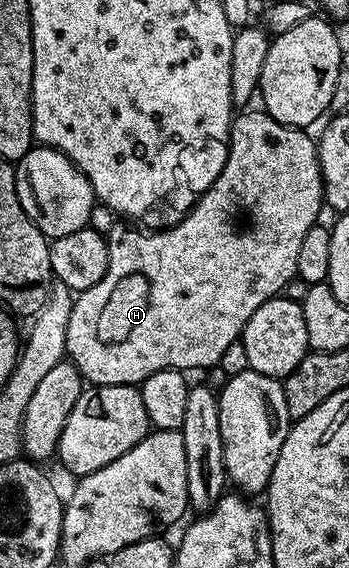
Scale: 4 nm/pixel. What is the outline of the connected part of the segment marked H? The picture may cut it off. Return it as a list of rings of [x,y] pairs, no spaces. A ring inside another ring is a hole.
[[[243,109],[242,114],[230,123],[230,147],[224,168],[220,176],[202,193],[202,197],[195,202],[186,217],[178,221],[175,226],[168,226],[153,232],[143,232],[141,229],[129,230],[126,226],[114,226],[108,233],[108,268],[104,276],[92,288],[81,291],[75,297],[72,308],[72,320],[68,320],[68,336],[66,337],[65,357],[73,362],[74,367],[81,372],[87,383],[95,386],[138,386],[145,378],[152,376],[152,372],[161,370],[202,370],[219,365],[221,358],[230,350],[230,345],[237,343],[242,336],[242,329],[248,324],[252,312],[260,308],[270,298],[277,298],[290,281],[295,281],[298,269],[296,259],[300,253],[300,243],[308,228],[312,228],[319,221],[318,213],[324,210],[324,191],[322,188],[322,169],[318,163],[318,148],[315,139],[309,138],[305,129],[296,126],[280,124],[266,113],[265,109]]]

